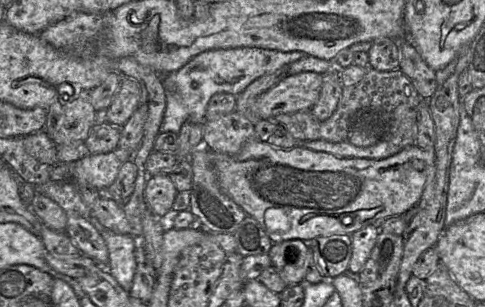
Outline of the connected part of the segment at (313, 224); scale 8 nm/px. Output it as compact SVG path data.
M255 137L248 140L243 145L241 150L236 154L229 155L219 152L212 152L211 160L222 191L227 194L237 205L239 205L247 215L255 218L260 223L261 227L273 243L279 243L292 239L300 239L310 243L319 237L334 234L351 235L355 231L358 231L367 225L377 225L380 221L388 217L403 215L410 208L417 205L425 186L433 179L435 174L434 151L425 151L419 148L416 144L403 148L398 153L385 159L342 158L329 153L307 149L303 147L302 144L289 149L276 148Z

